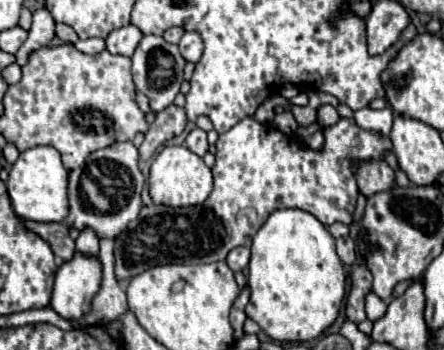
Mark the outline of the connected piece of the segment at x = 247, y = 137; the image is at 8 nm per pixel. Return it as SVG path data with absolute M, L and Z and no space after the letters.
M254 118L240 120L234 128L220 134L216 142L216 164L212 168L214 174L214 190L200 206L190 208L170 208L170 206L144 206L136 220L132 220L126 230L114 240L114 256L116 266L114 274L118 282L130 280L144 270L150 270L158 264L210 264L218 260L226 260L228 252L236 246L250 246L250 236L266 222L268 214L278 208L300 208L314 214L324 226L334 222L352 224L352 212L358 198L358 184L352 160L370 162L382 160L384 152L392 152L392 142L388 136L382 136L374 130L362 130L354 118L340 118L336 124L326 126L324 130L326 148L312 150L304 146L296 136L288 136L280 132L272 124L260 124Z

